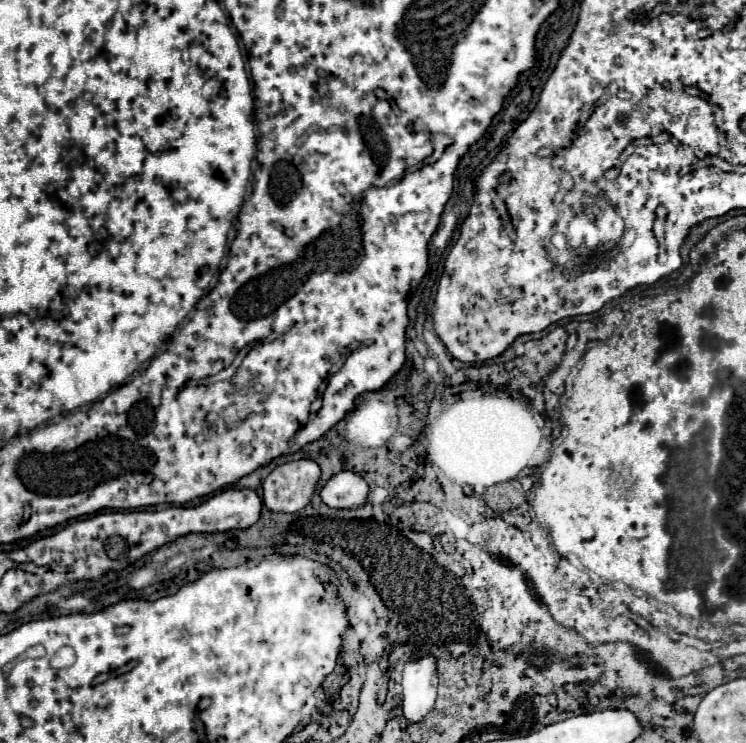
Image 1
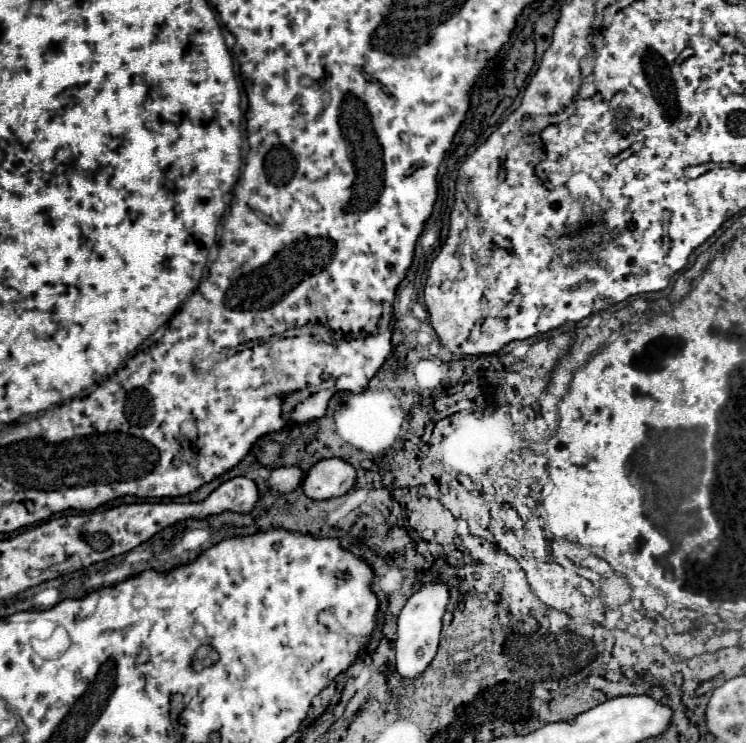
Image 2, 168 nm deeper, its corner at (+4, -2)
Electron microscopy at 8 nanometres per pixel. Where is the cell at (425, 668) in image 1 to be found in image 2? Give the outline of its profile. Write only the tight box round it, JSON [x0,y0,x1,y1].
[396,582,450,678]

